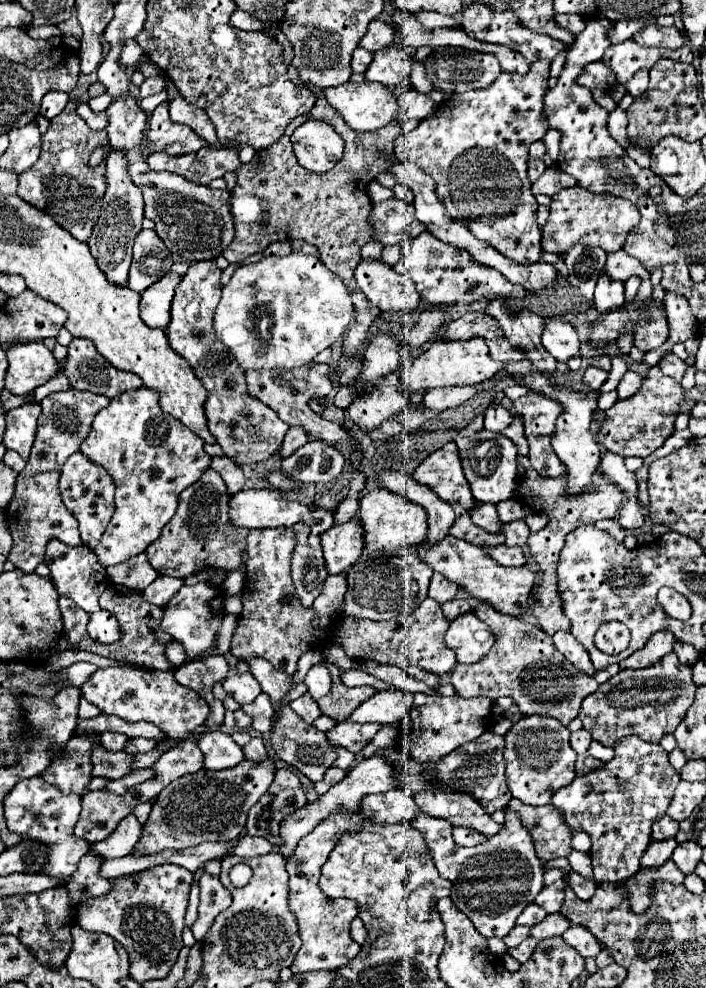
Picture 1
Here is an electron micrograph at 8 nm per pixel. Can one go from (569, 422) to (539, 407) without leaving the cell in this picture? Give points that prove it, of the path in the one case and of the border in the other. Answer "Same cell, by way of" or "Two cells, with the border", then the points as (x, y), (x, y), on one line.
Two cells, with the border (538, 392), (539, 394), (547, 395), (547, 398), (559, 401), (563, 405), (563, 414), (557, 420), (556, 432), (551, 442), (556, 455), (561, 461)

